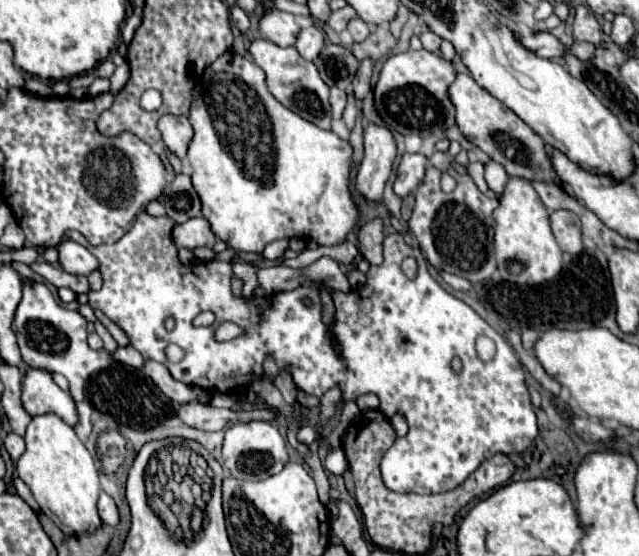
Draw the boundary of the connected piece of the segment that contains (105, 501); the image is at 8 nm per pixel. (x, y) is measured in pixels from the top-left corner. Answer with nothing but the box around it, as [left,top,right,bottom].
[97,492,119,526]

